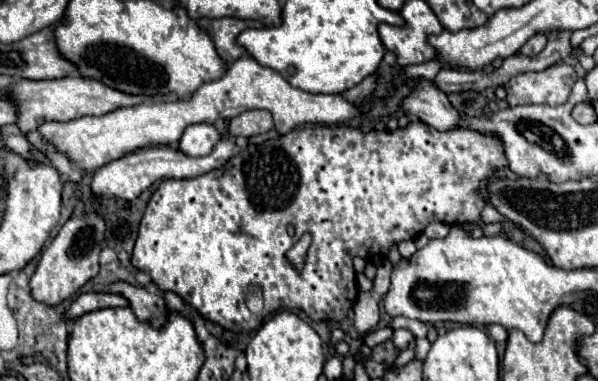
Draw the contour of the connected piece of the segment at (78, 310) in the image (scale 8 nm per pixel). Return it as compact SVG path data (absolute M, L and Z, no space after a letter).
M84 293L66 309L64 319L76 319L84 313L106 307L128 307L128 301L122 295L112 295L112 293Z

